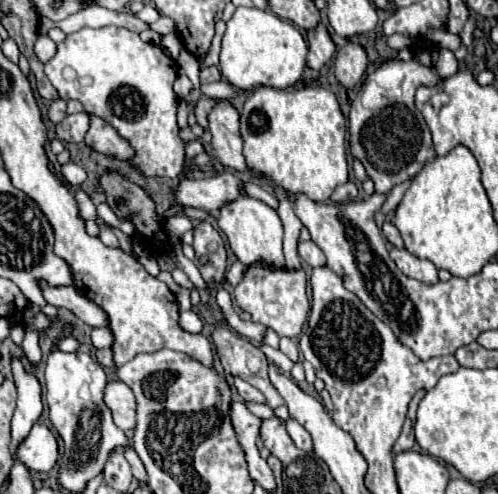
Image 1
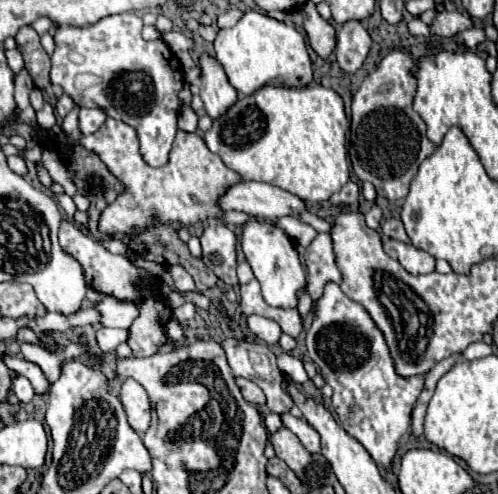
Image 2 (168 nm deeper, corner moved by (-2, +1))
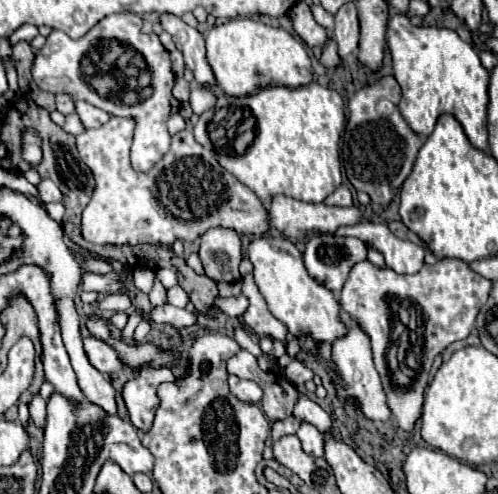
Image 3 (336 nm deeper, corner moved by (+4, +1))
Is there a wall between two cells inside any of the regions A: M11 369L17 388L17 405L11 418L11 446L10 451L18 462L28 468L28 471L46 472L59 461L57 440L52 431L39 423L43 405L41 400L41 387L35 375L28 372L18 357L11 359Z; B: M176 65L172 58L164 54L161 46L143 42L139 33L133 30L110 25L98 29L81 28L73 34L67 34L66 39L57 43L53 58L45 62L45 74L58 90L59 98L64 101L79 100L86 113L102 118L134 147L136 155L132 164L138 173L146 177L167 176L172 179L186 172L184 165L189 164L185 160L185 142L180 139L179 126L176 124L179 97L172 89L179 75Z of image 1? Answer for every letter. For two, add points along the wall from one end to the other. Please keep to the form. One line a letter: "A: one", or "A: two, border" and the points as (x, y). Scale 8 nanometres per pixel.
A: two, border (38, 423), (18, 442), (14, 449), (14, 455)
B: one

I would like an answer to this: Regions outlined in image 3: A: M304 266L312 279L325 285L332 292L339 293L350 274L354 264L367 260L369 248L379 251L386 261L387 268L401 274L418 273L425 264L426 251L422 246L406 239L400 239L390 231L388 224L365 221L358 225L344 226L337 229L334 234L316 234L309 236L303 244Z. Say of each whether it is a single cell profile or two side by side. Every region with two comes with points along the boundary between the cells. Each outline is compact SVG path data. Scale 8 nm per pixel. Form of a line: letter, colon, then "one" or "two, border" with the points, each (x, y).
A: two, border (333, 234), (357, 237), (369, 247)

